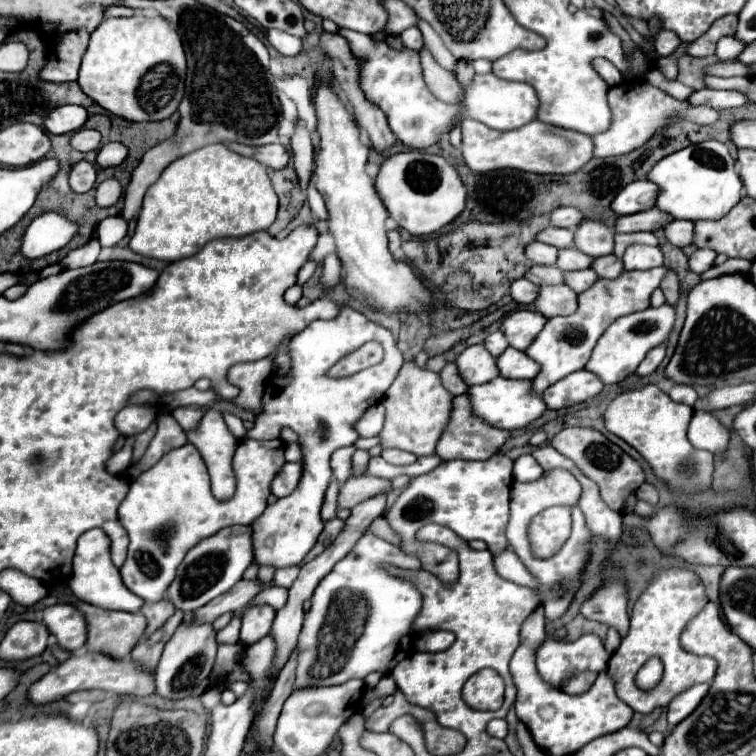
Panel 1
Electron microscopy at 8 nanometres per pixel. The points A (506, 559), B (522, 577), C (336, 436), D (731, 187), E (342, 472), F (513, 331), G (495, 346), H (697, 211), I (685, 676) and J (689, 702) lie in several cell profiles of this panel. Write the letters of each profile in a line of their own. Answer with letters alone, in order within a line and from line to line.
A B
C
D H
E
F
G
I
J

